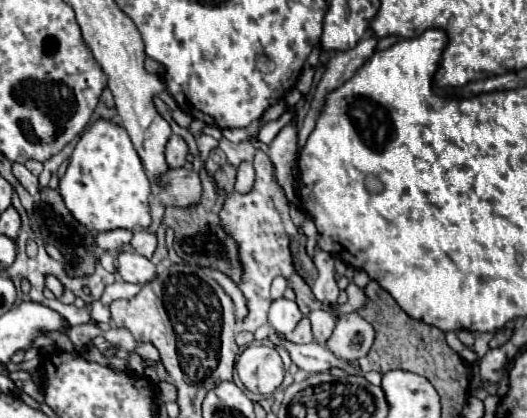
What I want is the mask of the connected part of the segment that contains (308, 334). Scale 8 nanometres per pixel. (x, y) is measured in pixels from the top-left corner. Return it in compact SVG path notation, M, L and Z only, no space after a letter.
M303 316L301 322L295 326L295 330L289 332L285 338L291 340L291 342L297 342L297 344L309 344L309 342L313 342L313 332L311 332L309 318Z

